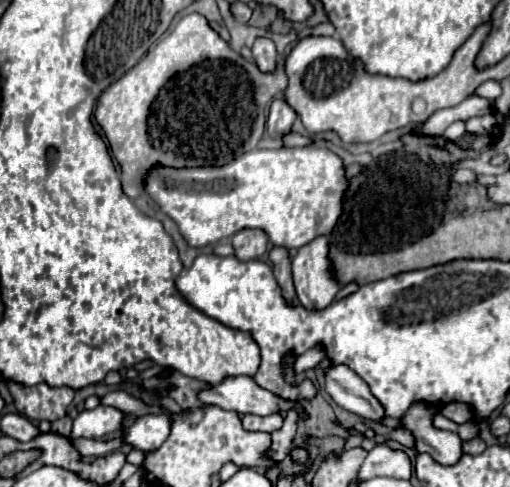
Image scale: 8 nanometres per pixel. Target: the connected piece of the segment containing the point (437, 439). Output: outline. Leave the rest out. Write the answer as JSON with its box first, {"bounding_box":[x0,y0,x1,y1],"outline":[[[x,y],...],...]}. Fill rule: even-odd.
{"bounding_box":[402,405,462,465],"outline":[[[414,405],[406,417],[402,417],[404,429],[416,437],[416,451],[432,455],[438,463],[452,465],[462,457],[462,439],[454,431],[440,431],[432,425],[434,405]]]}

